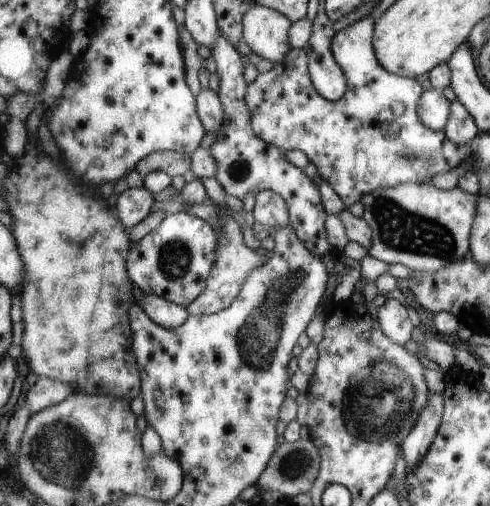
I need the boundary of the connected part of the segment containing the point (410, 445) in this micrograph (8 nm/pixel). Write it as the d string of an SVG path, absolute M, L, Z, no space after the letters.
M429 391L428 401L423 405L418 420L415 421L411 432L403 439L401 448L406 462L406 473L417 468L418 462L421 462L422 456L427 452L440 425L442 412L443 397L441 393L430 395Z

